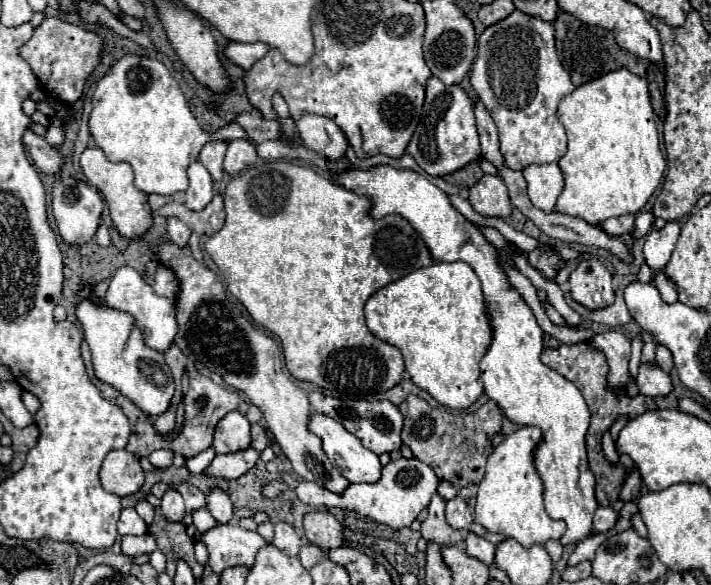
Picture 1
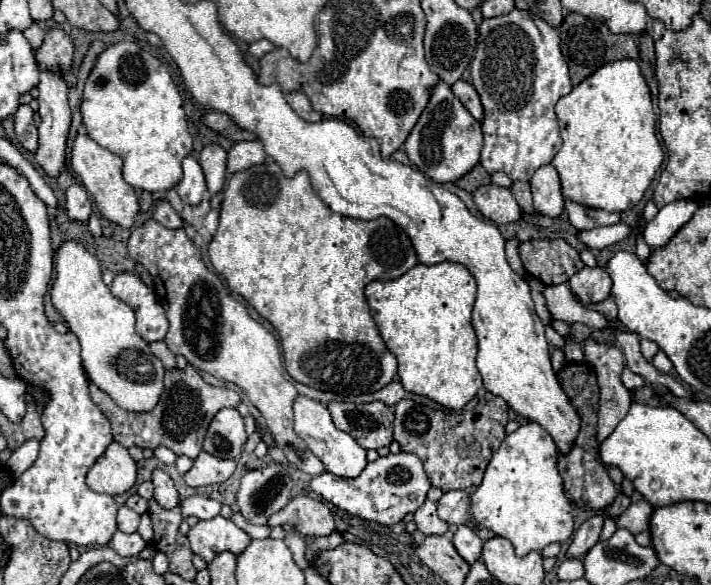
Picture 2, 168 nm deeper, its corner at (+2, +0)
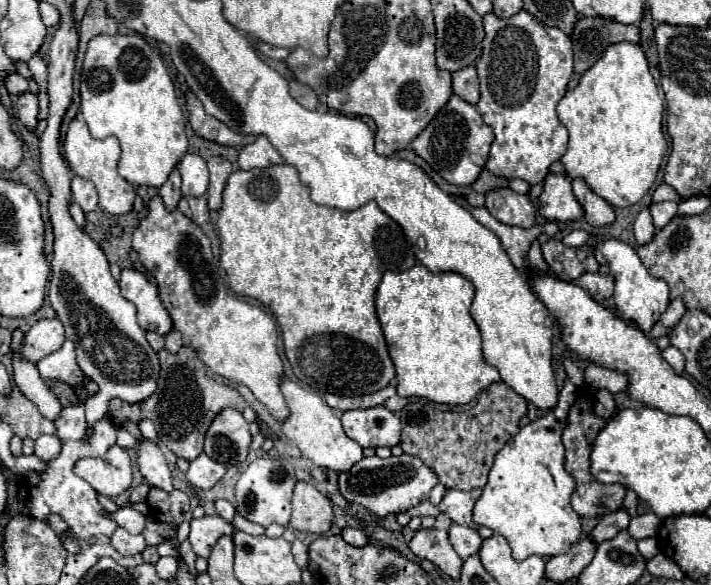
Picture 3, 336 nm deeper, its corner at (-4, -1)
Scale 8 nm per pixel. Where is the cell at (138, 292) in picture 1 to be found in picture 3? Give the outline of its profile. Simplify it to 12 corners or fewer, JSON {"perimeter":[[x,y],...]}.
{"perimeter":[[122,270],[120,290],[142,330],[166,336],[172,320],[158,288],[138,270]]}

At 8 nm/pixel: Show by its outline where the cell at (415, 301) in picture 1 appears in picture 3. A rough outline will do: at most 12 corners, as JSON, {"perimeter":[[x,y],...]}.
{"perimeter":[[416,264],[376,312],[398,394],[468,404],[500,382],[474,286]]}

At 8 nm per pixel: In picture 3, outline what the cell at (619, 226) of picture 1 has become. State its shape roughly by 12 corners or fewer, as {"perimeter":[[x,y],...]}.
{"perimeter":[[572,180],[574,196],[590,226],[616,220],[614,208],[584,180]]}

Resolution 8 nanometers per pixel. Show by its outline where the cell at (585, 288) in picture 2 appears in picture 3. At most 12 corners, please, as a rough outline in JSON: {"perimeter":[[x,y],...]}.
{"perimeter":[[582,274],[576,284],[596,302],[612,298],[614,278]]}

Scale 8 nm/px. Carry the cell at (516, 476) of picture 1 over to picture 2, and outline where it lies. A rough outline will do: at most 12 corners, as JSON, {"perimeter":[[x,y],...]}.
{"perimeter":[[528,421],[472,493],[478,525],[518,557],[564,543],[574,509],[558,447]]}

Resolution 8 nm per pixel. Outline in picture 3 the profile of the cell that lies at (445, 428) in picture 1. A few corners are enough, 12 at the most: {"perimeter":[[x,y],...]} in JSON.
{"perimeter":[[504,382],[466,412],[408,404],[406,454],[448,490],[484,488],[526,400]]}

